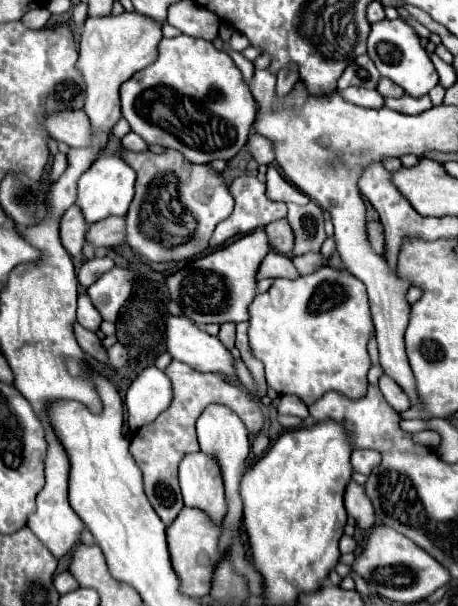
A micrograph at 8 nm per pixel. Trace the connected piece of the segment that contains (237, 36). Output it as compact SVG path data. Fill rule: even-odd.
M234 32L234 34L232 34L232 38L230 38L230 42L228 42L228 46L230 46L230 50L242 52L244 48L248 48L248 46L250 46L250 42L248 42L248 38L246 38L244 34Z

